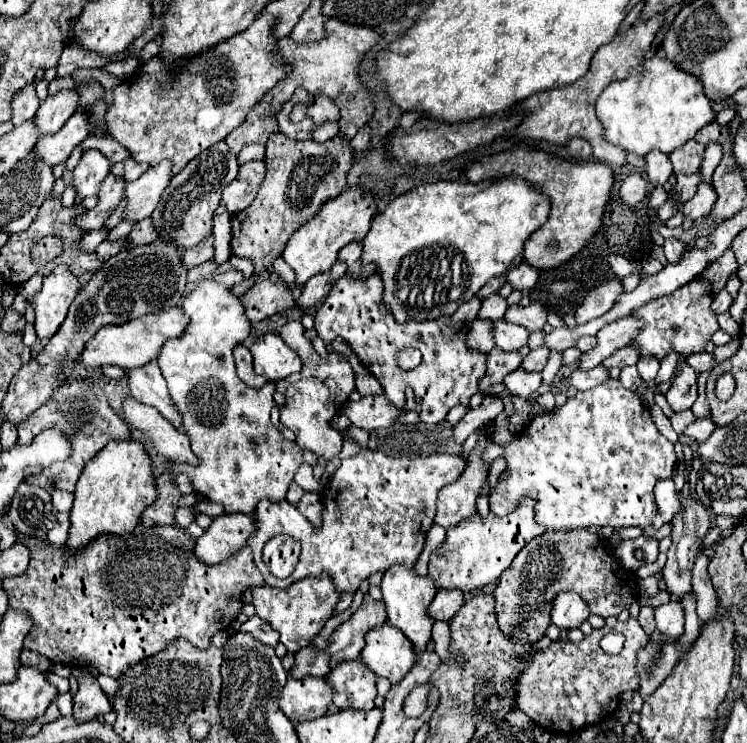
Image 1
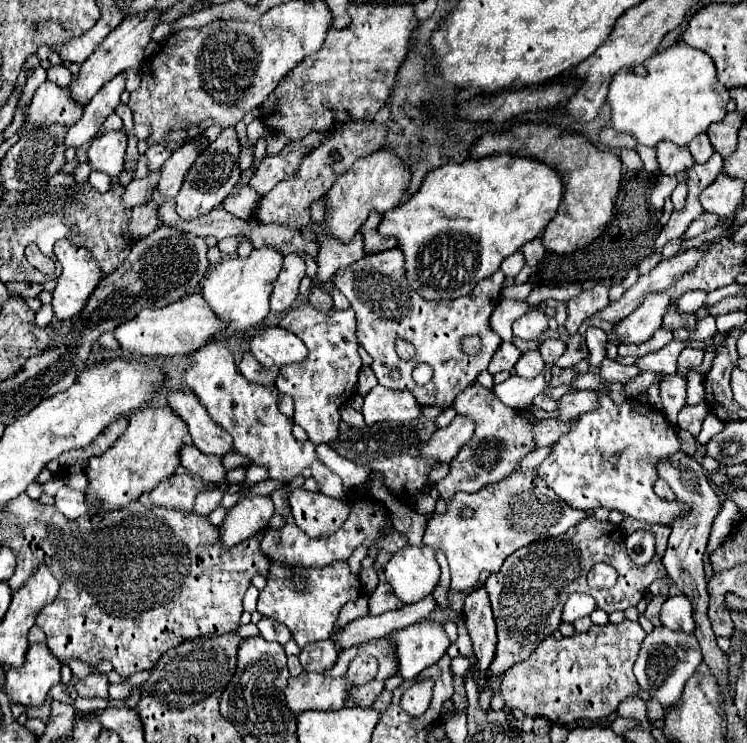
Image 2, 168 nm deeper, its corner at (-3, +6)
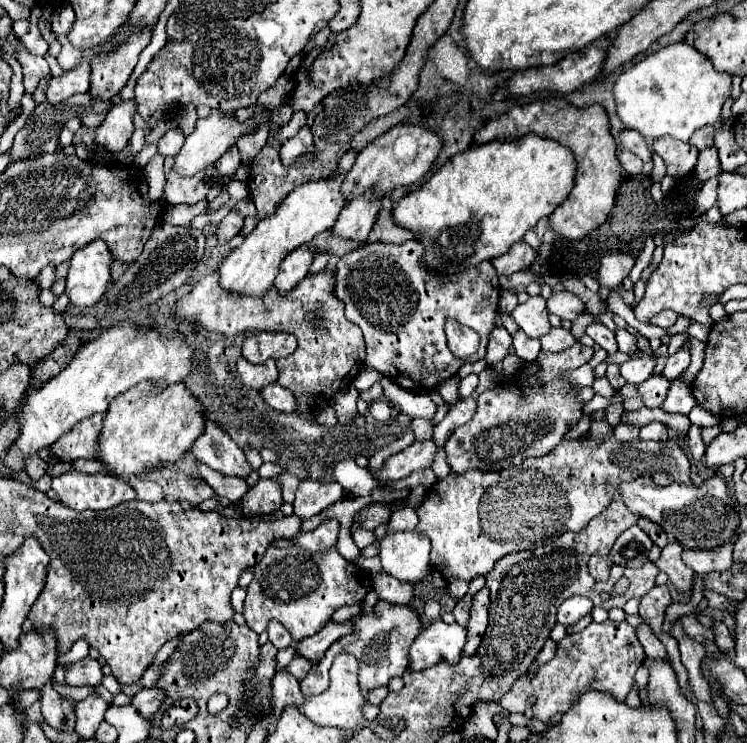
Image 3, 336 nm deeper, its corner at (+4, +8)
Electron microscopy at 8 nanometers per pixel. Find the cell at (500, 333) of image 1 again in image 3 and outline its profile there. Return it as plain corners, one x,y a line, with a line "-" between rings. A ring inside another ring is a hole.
542,296
528,298
528,302
518,304
512,314
514,322
518,328
530,336
530,338
540,338
550,332
550,322
548,322
548,310
546,310
546,300

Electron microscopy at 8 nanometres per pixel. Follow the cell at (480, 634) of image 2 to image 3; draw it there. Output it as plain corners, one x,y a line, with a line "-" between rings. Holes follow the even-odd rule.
482,588
474,594
474,602
472,602
472,610
470,610
470,622
466,626
468,634
466,634
466,646
464,646
464,652
468,656
474,656
478,646
480,646
480,640
484,636
484,630
488,626
488,604
490,604
490,598
488,598
488,588

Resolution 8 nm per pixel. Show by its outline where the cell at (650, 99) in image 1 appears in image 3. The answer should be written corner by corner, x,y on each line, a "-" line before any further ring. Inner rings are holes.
676,42
670,46
660,48
658,52
646,56
638,64
620,72
618,80
614,82
614,100
616,100
616,114
624,122
626,128
638,130
644,138
662,138
672,136
676,140
688,142
694,130
702,126
710,126
718,122
718,114
722,104
730,98
730,74
716,72
712,62
700,54
694,46
686,42

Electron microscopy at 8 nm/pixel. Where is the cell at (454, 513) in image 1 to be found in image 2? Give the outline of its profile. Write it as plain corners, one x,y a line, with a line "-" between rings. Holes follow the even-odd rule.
481,384
467,386
453,402
453,408
459,416
467,416
475,422
473,438
461,446
459,454
451,462
449,476
437,484
439,496
449,500
455,492
477,492
487,482
499,482
509,476
519,462
535,450
535,418
529,410
515,410
505,406
491,390

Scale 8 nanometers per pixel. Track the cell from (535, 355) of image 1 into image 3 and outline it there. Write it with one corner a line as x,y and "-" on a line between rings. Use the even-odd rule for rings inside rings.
552,328
546,336
540,338
542,350
546,350
546,352
562,352
562,350
570,348
574,342
576,340
570,334
570,330
564,330
564,328

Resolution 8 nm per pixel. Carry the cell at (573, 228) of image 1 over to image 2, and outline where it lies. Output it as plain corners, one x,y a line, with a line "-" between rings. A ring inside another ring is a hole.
516,123
509,132
483,134
475,144
475,156
485,158
497,152
513,152
521,156
539,158
557,168
565,182
565,196
561,200
557,216
547,224
543,232
543,244
557,254
569,254
591,244
613,219
615,198
621,184
621,160
613,152
599,150
583,134
561,130
557,126
542,123

